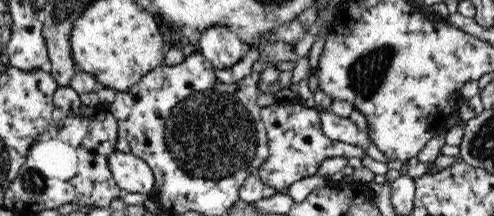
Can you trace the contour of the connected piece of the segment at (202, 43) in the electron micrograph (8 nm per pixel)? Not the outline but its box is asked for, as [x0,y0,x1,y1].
[197,25,246,69]

